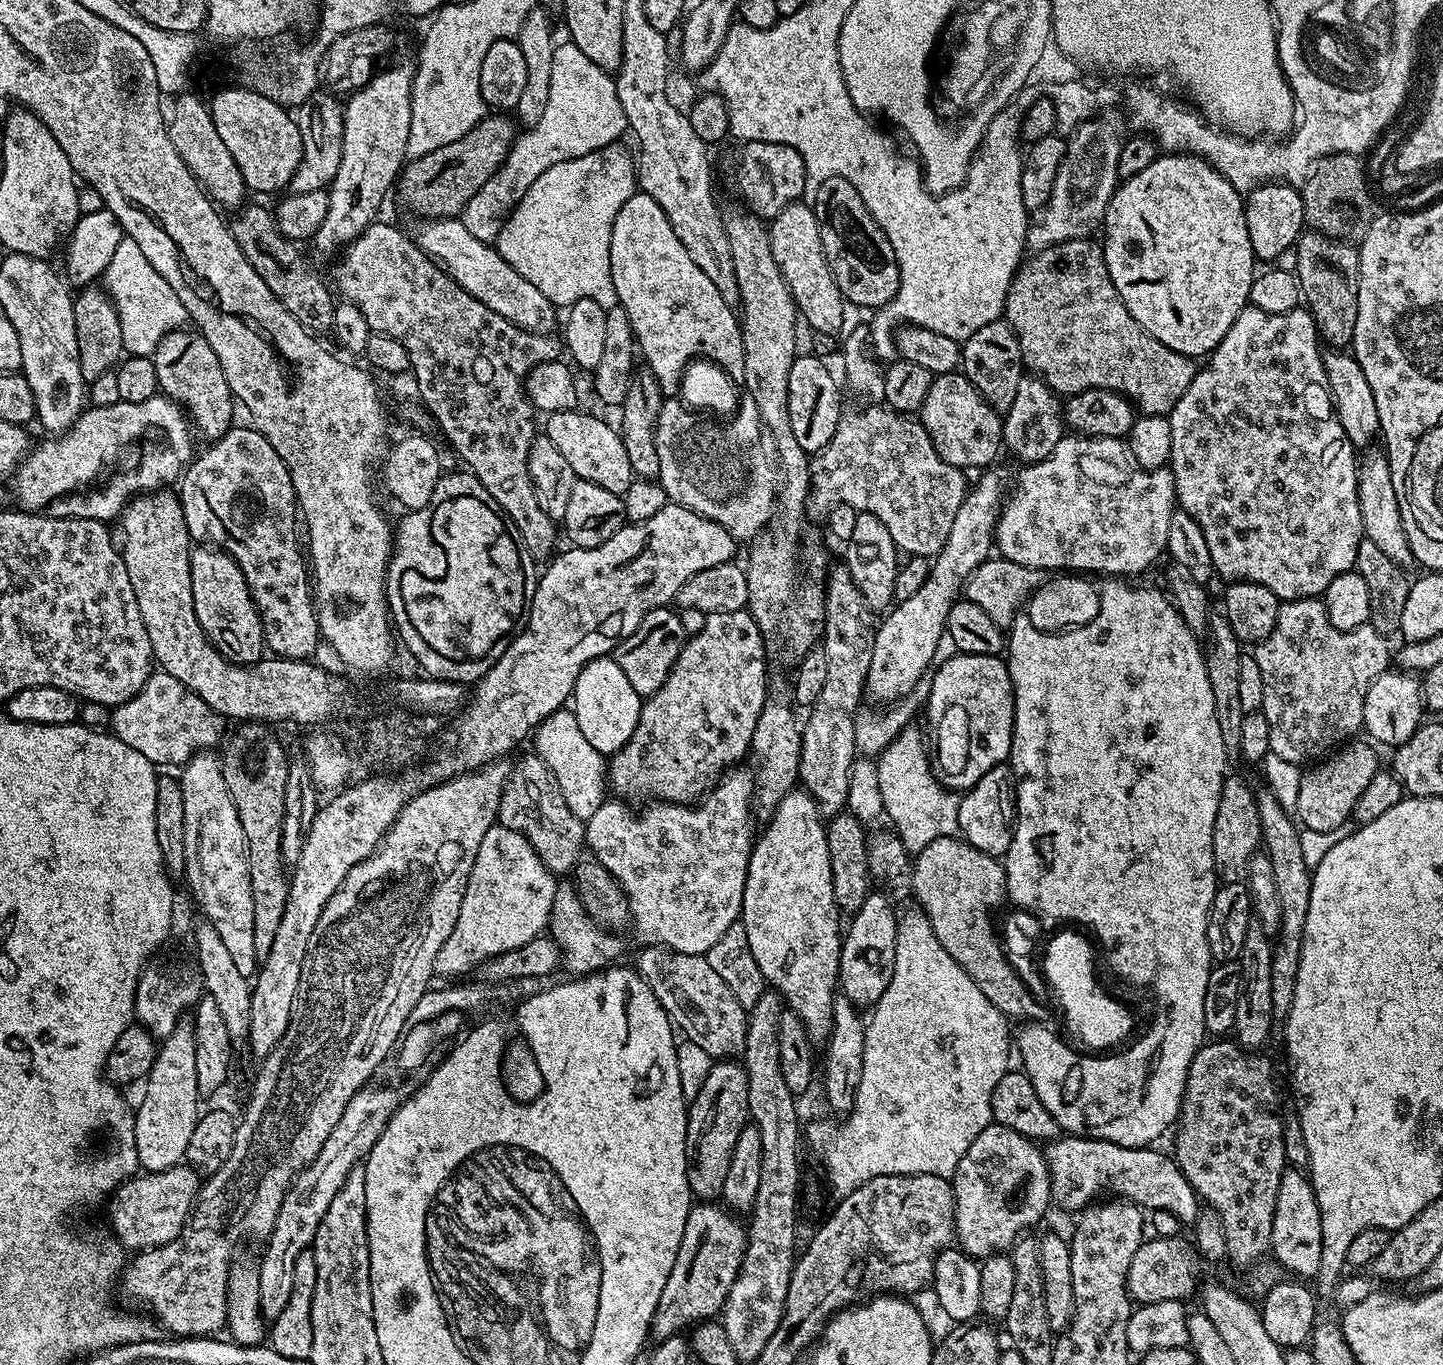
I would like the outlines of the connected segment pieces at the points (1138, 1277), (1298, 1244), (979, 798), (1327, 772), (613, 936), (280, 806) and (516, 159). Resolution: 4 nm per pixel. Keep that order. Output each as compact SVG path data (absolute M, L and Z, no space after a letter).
M1154 1236L1147 1239L1130 1264L1127 1274L1129 1296L1138 1304L1186 1300L1193 1291L1193 1294L1197 1291L1196 1278L1192 1273L1195 1272L1196 1262L1199 1263L1199 1260L1195 1245L1189 1239L1184 1239L1184 1236Z
M1285 1167L1282 1182L1278 1182L1278 1202L1274 1202L1274 1226L1272 1227L1270 1252L1293 1272L1289 1272L1293 1277L1315 1278L1318 1274L1322 1262L1322 1218L1316 1192L1312 1188L1312 1181L1301 1169Z
M1007 763L994 766L979 778L976 785L960 796L958 810L959 835L982 854L1003 858L1007 856L1016 822L1016 786Z
M1361 738L1353 739L1339 747L1320 763L1313 765L1312 770L1307 769L1301 778L1298 802L1295 813L1299 823L1316 832L1328 832L1341 828L1346 820L1353 817L1354 808L1364 789L1374 775L1380 770L1377 749Z
M559 885L551 907L548 927L549 935L561 949L561 965L571 975L589 975L615 963L626 946L615 931L603 928L591 918L580 900L580 895L573 885Z
M244 722L237 728L240 729L223 741L224 752L219 753L220 769L222 778L226 778L226 790L230 790L234 810L238 810L238 822L242 822L244 851L248 854L250 870L250 890L254 894L254 950L257 961L263 962L266 954L270 954L270 946L274 943L274 937L278 934L278 925L282 922L282 910L286 910L288 901L290 876L282 856L282 826L290 756L284 753L279 738L271 732L273 729L267 723Z
M570 42L557 43L554 63L550 69L550 95L546 101L546 110L536 124L517 135L510 154L506 154L502 166L492 175L490 182L486 182L486 186L482 186L482 190L478 190L478 194L474 194L470 202L466 202L462 219L467 230L480 240L495 241L500 227L516 209L526 190L530 190L530 186L534 186L534 182L538 182L538 177L546 174L550 166L558 166L558 162L570 162L570 158L582 158L582 154L594 154L594 150L602 150L617 143L621 139L620 135L628 131L628 119L622 110L622 102L618 102L618 90L613 73L602 70L602 66L597 66L595 62L590 62L590 58L586 58L586 54L578 50L578 46Z

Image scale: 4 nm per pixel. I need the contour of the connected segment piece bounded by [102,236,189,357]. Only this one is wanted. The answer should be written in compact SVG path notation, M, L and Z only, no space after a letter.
M127 236L114 250L102 277L102 286L118 310L124 351L131 356L151 357L166 333L183 327L189 321L187 310L176 292L142 255L138 244Z

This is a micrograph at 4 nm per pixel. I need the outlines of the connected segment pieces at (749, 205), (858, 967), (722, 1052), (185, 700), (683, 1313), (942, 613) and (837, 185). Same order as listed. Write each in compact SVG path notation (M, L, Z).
M744 140L740 153L736 156L736 188L744 199L743 207L753 216L770 222L786 206L797 203L800 196L809 187L806 182L806 162L794 146L762 142L761 140Z
M869 891L866 902L862 902L859 910L851 913L846 931L840 942L840 975L839 991L855 1006L875 1006L886 994L886 986L890 986L890 978L894 978L894 954L896 953L896 925L898 912L895 912L893 901L883 891Z
M641 947L634 967L668 1011L668 1019L694 1046L702 1046L714 1058L736 1058L744 1051L748 1012L703 955Z
M161 670L153 671L148 681L142 686L142 690L138 690L138 694L134 694L134 698L113 707L110 712L111 735L134 746L134 750L138 750L138 754L142 754L151 764L157 766L163 765L163 760L183 766L197 752L215 749L225 739L224 725L226 725L224 717L211 709L198 694L190 692L177 678Z
M693 1203L686 1218L686 1230L682 1230L678 1258L674 1258L674 1270L670 1270L670 1278L666 1278L666 1286L662 1286L662 1298L658 1298L658 1306L654 1310L650 1329L653 1341L665 1340L677 1335L684 1330L683 1327L686 1324L692 1326L705 1318L715 1317L723 1309L726 1298L730 1294L730 1286L734 1286L734 1278L738 1278L738 1270L742 1266L742 1258L748 1245L748 1233L745 1225L739 1224L735 1218L737 1219L727 1207L721 1206L719 1203Z
M984 470L980 481L969 487L958 514L954 514L954 526L942 546L942 550L931 561L928 580L922 582L918 594L899 601L879 621L874 638L874 654L870 658L870 674L866 685L866 696L883 706L900 701L917 687L924 671L933 667L938 640L946 631L950 606L961 599L964 583L986 562L994 552L996 520L1006 499L1004 476L1000 472Z
M826 178L826 182L815 185L814 192L822 246L826 262L834 274L834 282L838 282L838 290L849 305L857 304L869 310L883 308L898 294L900 284L900 267L886 234L882 234L870 210L866 210L862 194L858 194L846 178Z

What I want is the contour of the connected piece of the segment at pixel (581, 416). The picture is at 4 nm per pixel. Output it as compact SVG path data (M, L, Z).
M580 411L551 413L547 417L546 435L550 442L554 442L554 446L558 446L562 458L570 462L570 470L574 470L579 479L594 482L602 486L602 490L610 490L615 496L623 497L630 490L634 479L630 458L626 458L624 437L613 425L611 428L606 421Z

